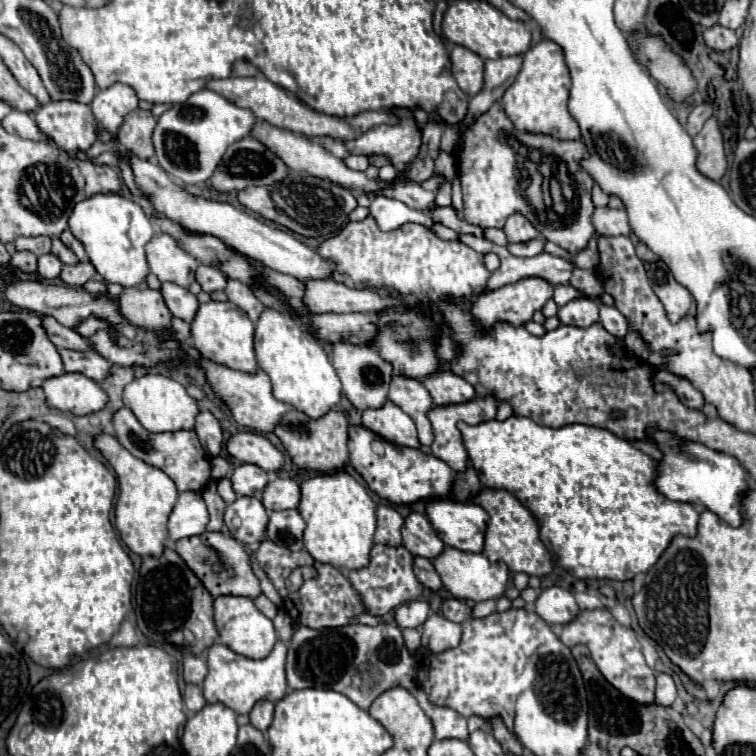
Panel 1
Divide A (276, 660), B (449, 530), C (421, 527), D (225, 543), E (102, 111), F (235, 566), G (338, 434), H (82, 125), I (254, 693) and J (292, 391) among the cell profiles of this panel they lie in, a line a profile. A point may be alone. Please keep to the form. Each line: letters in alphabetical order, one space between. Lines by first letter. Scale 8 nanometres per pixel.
A I
B
C
D F
E
G
H
J

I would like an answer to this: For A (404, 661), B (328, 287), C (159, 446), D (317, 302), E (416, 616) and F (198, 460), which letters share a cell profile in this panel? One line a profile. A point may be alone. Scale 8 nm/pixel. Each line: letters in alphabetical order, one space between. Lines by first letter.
A
B D
C F
E

